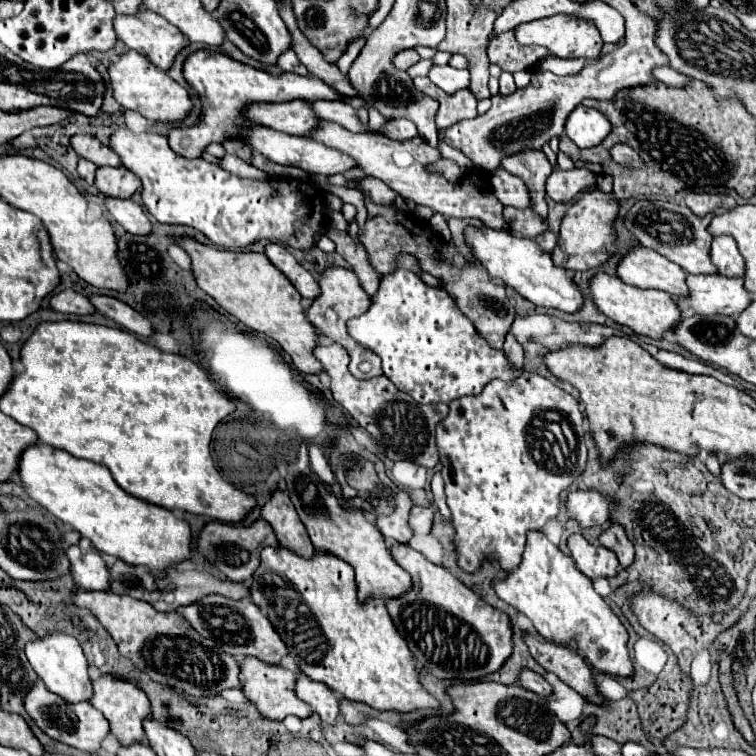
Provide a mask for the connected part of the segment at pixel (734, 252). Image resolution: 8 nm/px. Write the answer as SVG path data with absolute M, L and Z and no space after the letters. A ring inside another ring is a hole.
M729 235L713 237L711 259L719 267L719 273L725 277L743 277L745 275L743 257L737 249L737 243Z

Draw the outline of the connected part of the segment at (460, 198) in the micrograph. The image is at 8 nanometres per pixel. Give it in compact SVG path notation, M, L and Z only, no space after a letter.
M321 121L315 131L309 135L313 141L319 141L331 149L337 149L341 153L347 153L353 157L359 167L365 171L365 175L381 179L387 187L391 187L395 193L399 193L403 199L413 201L415 205L425 205L431 207L433 211L445 215L445 217L471 217L479 219L485 227L491 229L509 229L507 221L503 219L503 205L499 199L495 199L491 185L489 185L489 173L485 171L471 171L460 181L451 183L441 175L427 173L425 165L433 163L439 159L437 149L427 145L421 137L415 137L407 143L395 143L387 139L385 135L377 133L351 133L345 127L331 123L331 121Z

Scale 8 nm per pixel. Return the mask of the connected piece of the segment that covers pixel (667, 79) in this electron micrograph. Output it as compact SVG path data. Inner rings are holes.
M669 65L655 67L653 75L655 75L659 81L667 83L667 85L679 85L679 83L685 83L685 81L687 81L687 77L685 77L685 75L679 75L679 73L675 73L675 71L673 71Z

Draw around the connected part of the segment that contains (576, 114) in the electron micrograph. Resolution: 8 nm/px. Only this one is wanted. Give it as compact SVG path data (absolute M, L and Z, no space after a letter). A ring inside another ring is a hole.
M579 105L571 111L565 123L565 133L577 147L589 149L603 143L603 139L611 133L611 123L601 111Z

